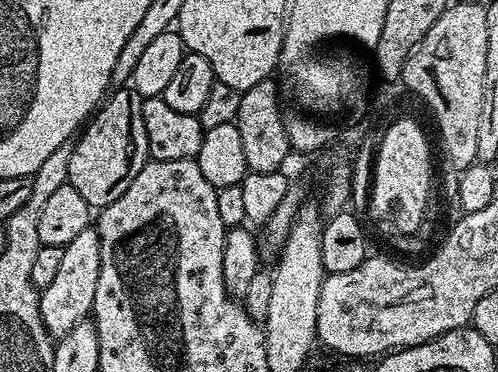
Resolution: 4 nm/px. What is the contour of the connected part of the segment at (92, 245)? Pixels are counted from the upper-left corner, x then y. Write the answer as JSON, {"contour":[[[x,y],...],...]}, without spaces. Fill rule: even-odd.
{"contour":[[[88,225],[64,246],[62,261],[58,267],[58,276],[50,288],[40,291],[40,311],[42,324],[53,339],[59,340],[70,332],[78,323],[91,315],[94,304],[94,291],[98,288],[98,272],[102,272],[102,240],[95,225]]]}

